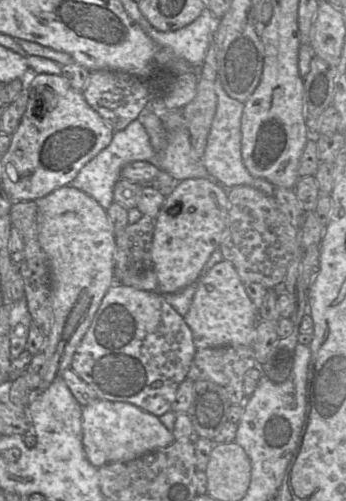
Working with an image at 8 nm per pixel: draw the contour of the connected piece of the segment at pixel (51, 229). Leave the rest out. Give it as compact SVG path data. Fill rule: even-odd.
M70 185L35 200L39 242L51 272L53 326L47 338L47 371L39 391L70 368L73 355L89 329L107 291L115 283L116 241L106 210L91 196Z

